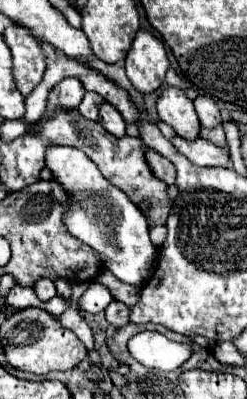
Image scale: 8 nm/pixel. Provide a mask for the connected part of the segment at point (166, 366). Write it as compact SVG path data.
M143 331L129 341L129 353L145 367L159 371L175 371L193 350L189 345L173 343L157 331Z

